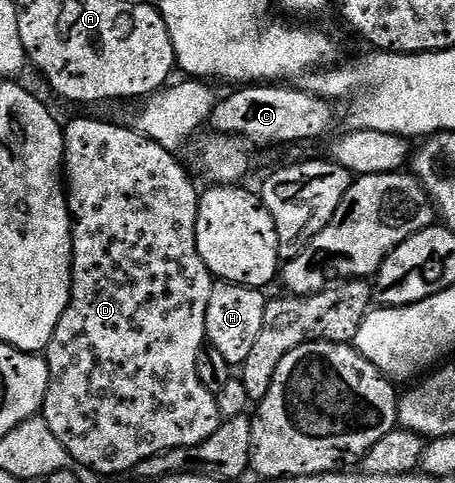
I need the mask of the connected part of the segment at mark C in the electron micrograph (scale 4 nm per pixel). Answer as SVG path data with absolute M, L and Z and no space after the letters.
M242 85L231 91L210 115L213 130L220 135L233 135L251 144L306 143L326 134L334 123L335 104L301 91L297 85Z

